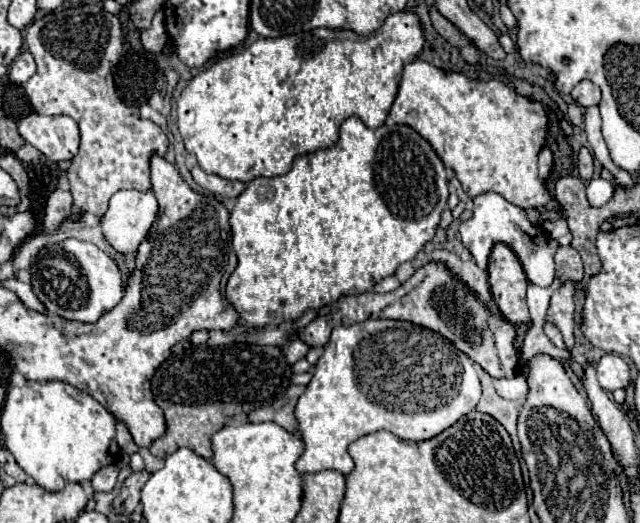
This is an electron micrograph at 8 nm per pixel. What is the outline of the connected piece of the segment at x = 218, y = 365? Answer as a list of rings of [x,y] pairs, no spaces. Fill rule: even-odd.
[[[192,345],[188,349],[174,347],[172,355],[158,367],[152,377],[152,395],[164,411],[166,433],[150,445],[156,457],[168,457],[180,447],[192,449],[204,459],[212,459],[210,439],[230,417],[250,413],[270,405],[290,385],[290,365],[278,347],[260,345]]]

